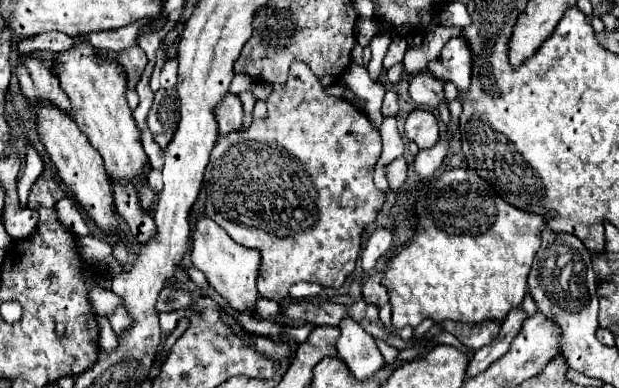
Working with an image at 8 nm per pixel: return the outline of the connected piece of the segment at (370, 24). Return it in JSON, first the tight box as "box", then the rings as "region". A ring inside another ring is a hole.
{"box":[356,19,376,47],"region":[[[358,19],[356,25],[356,41],[366,47],[370,45],[370,39],[376,35],[376,21],[374,19]]]}

